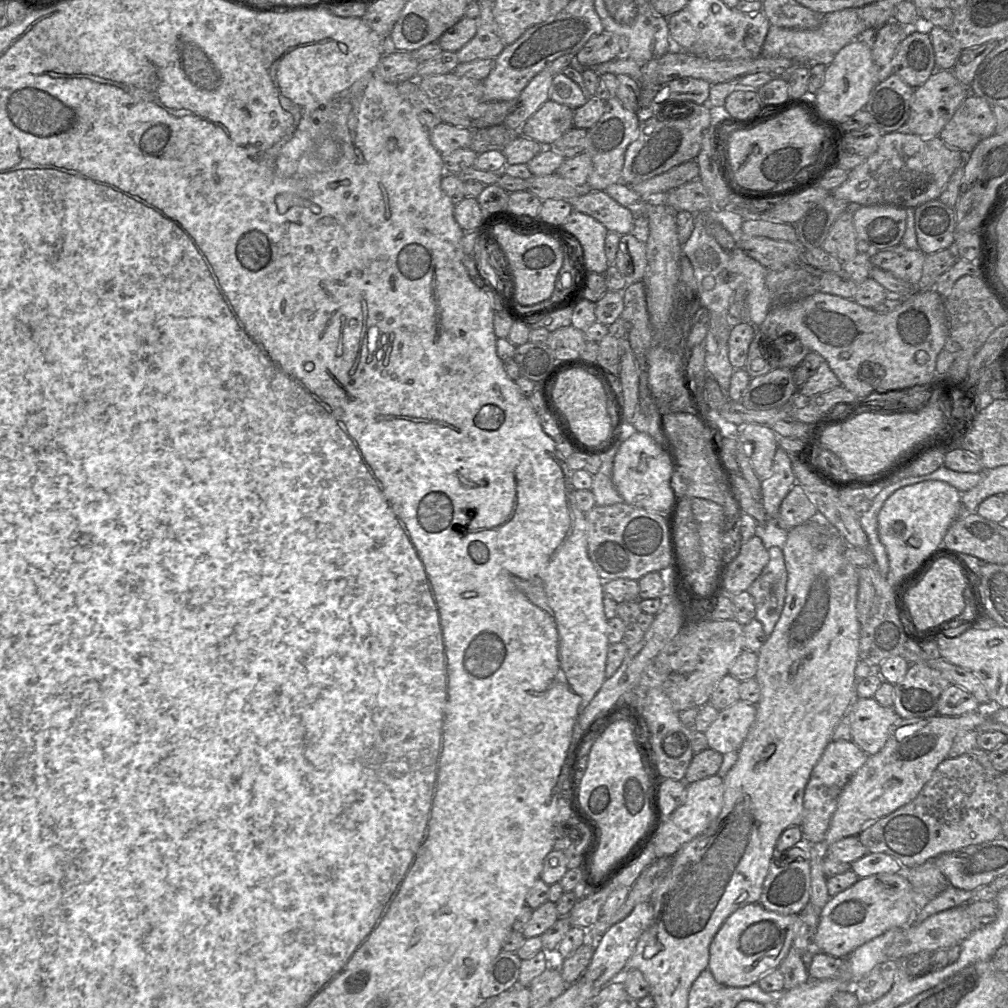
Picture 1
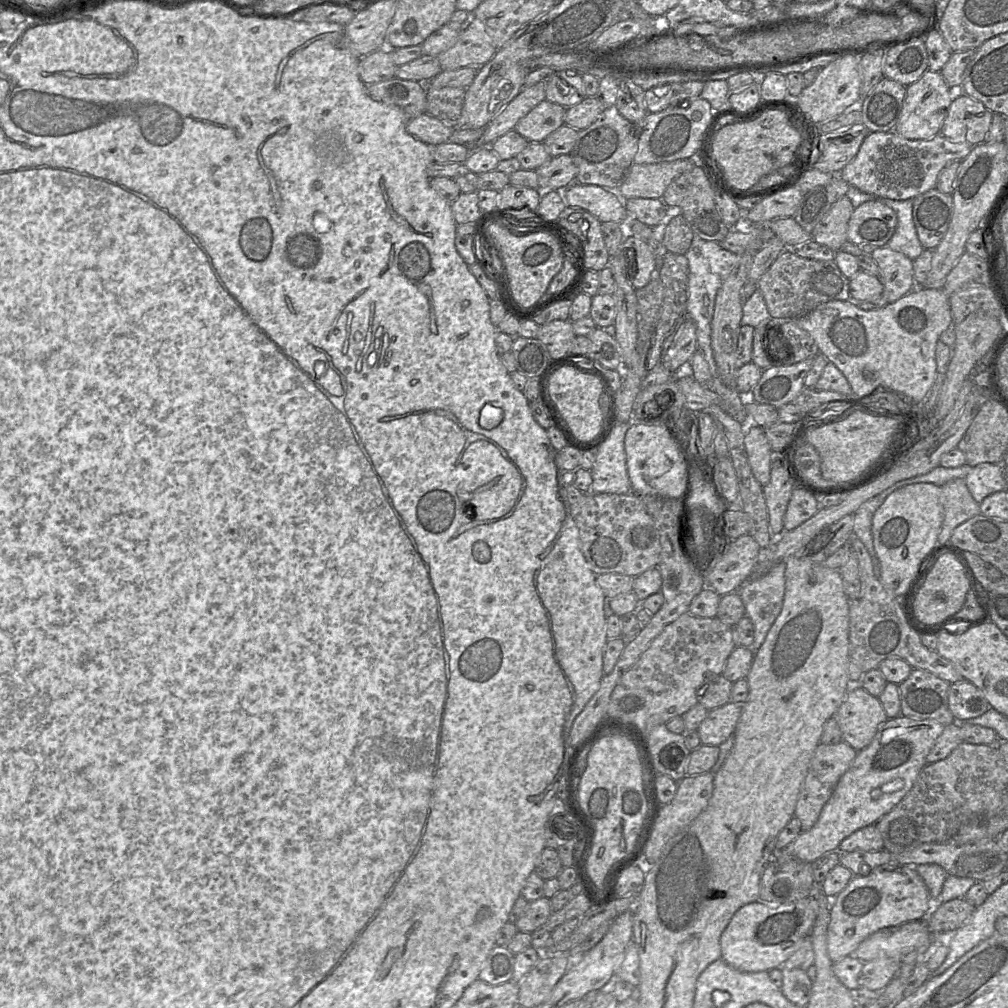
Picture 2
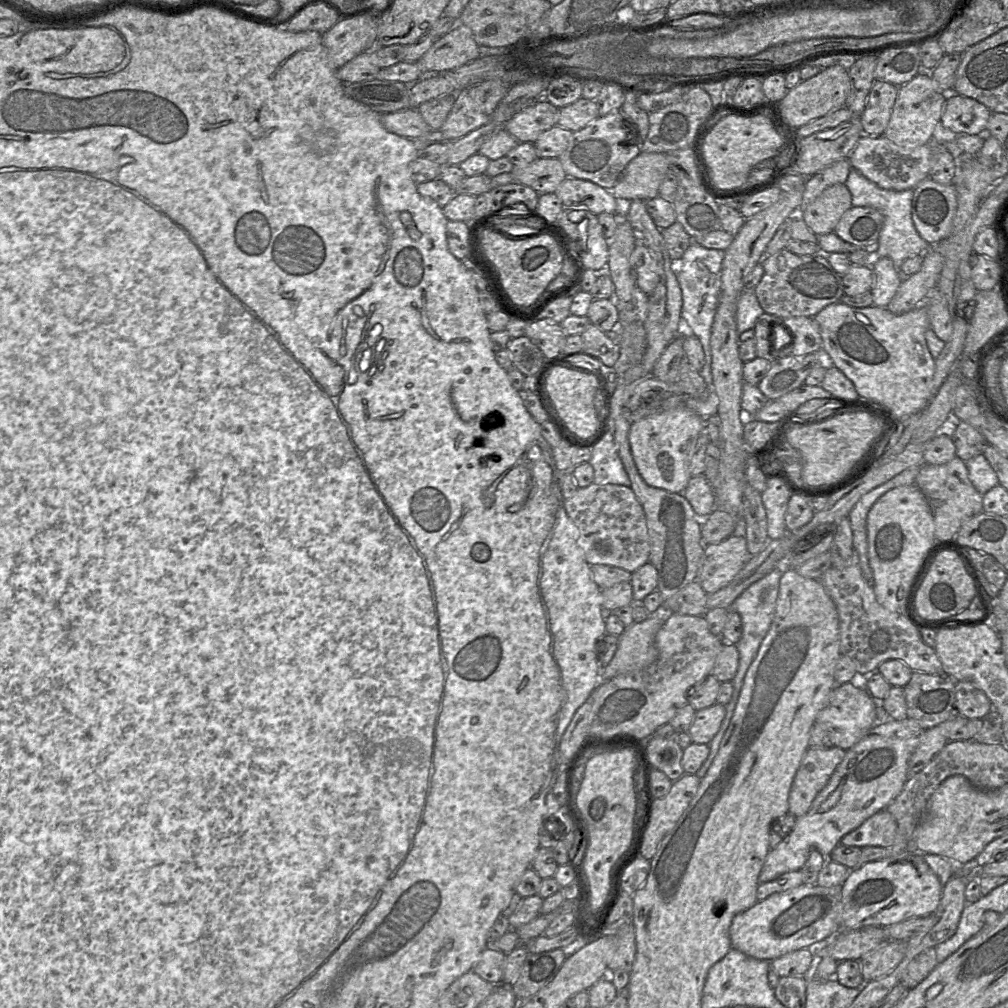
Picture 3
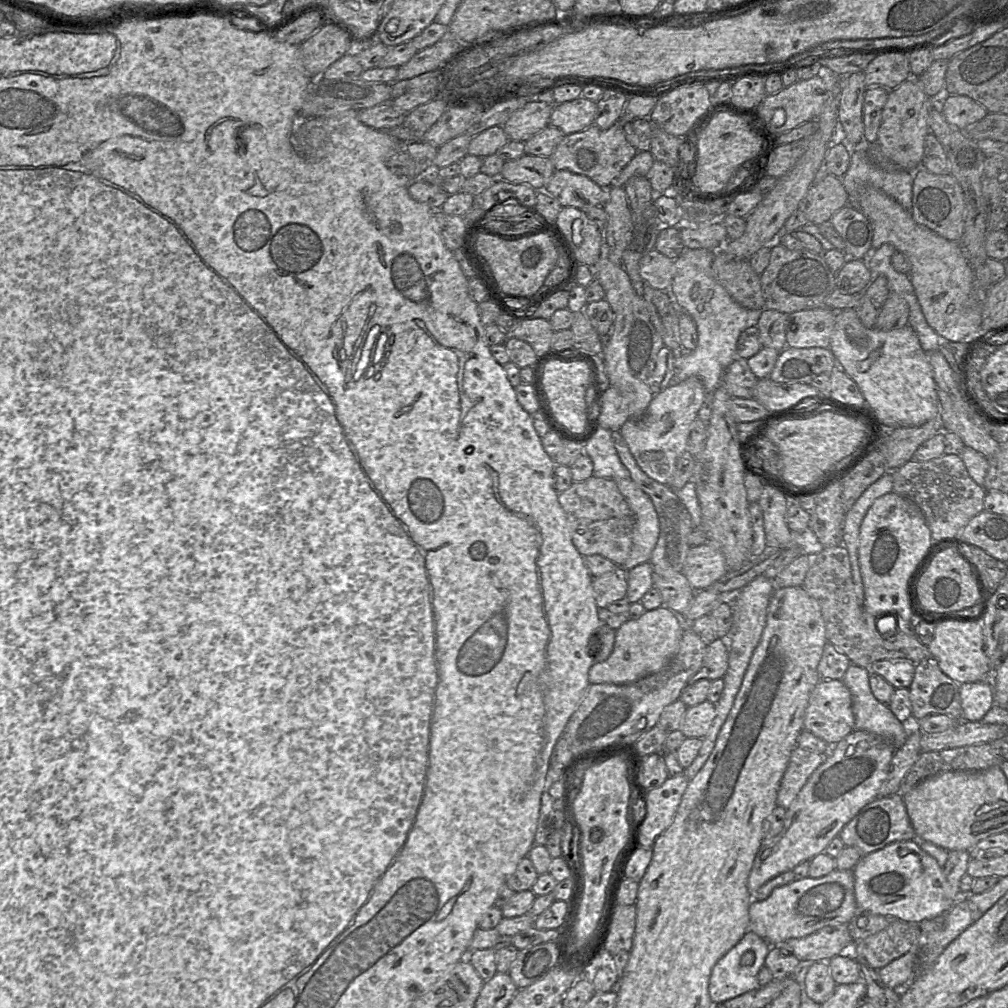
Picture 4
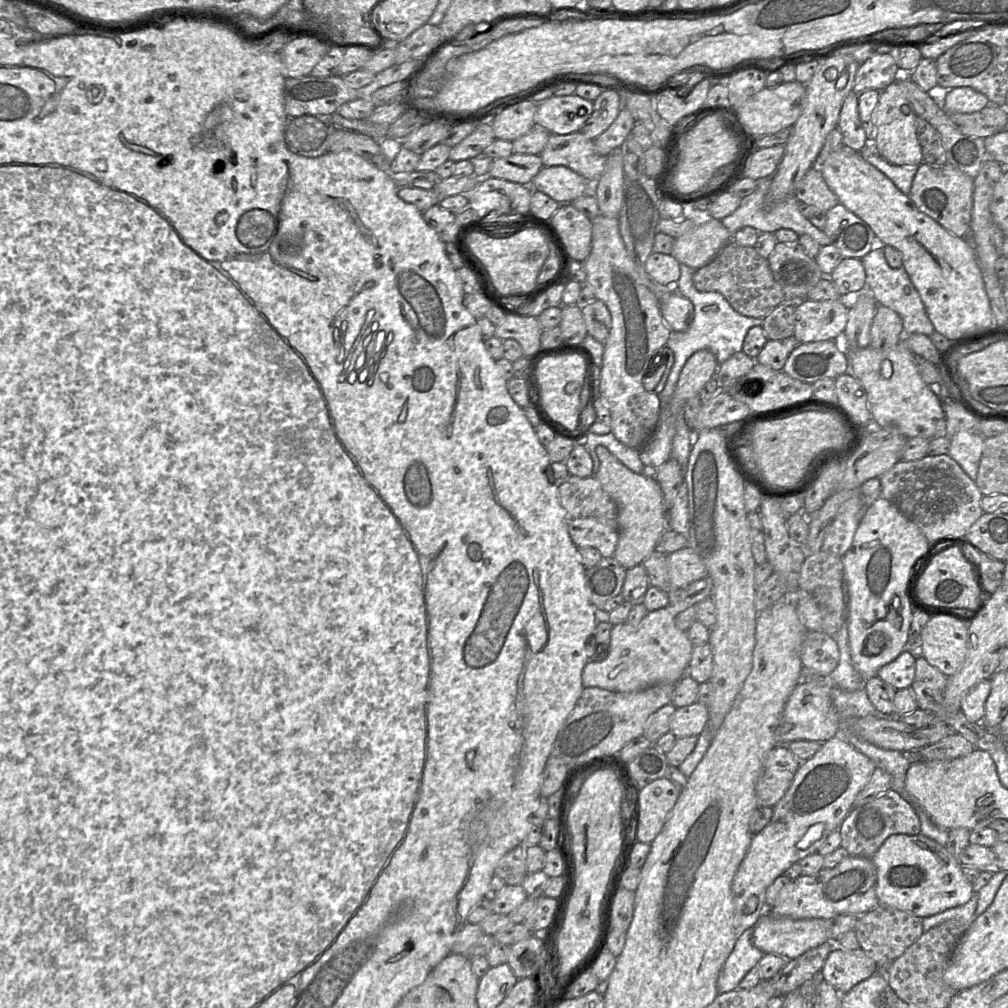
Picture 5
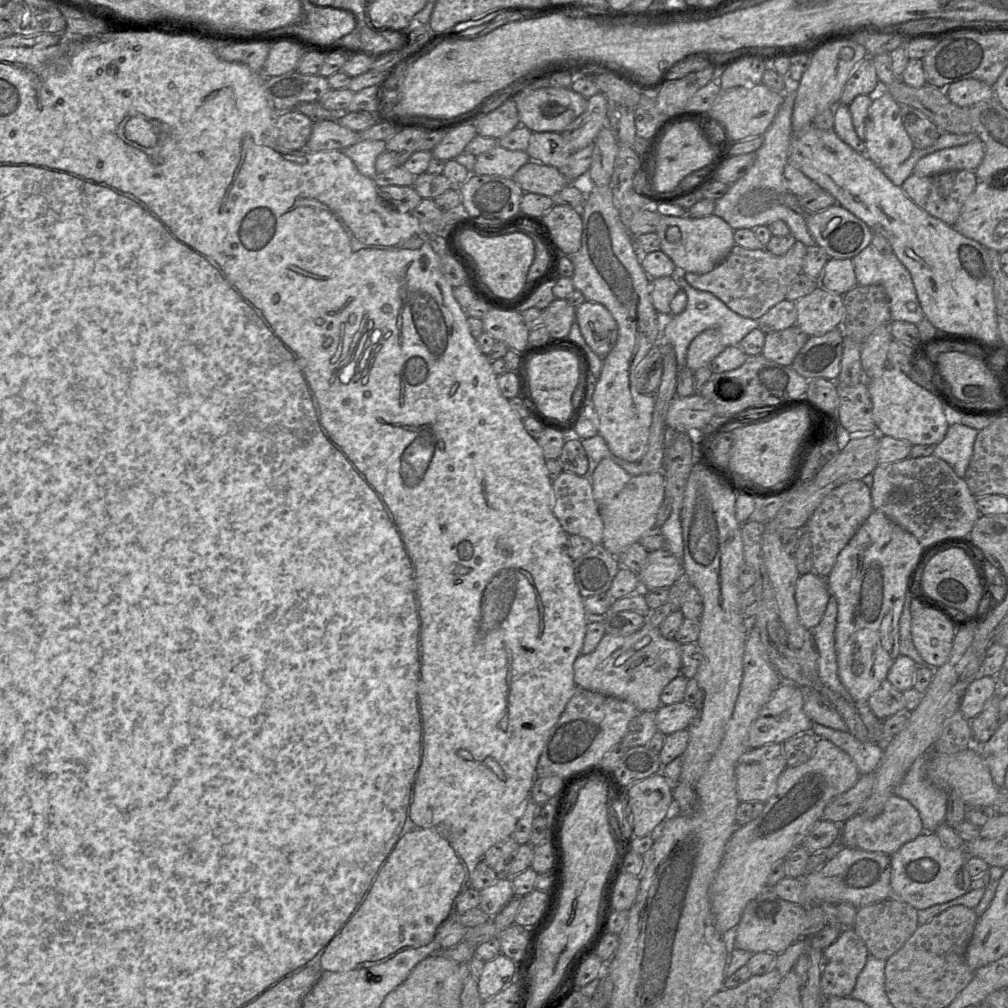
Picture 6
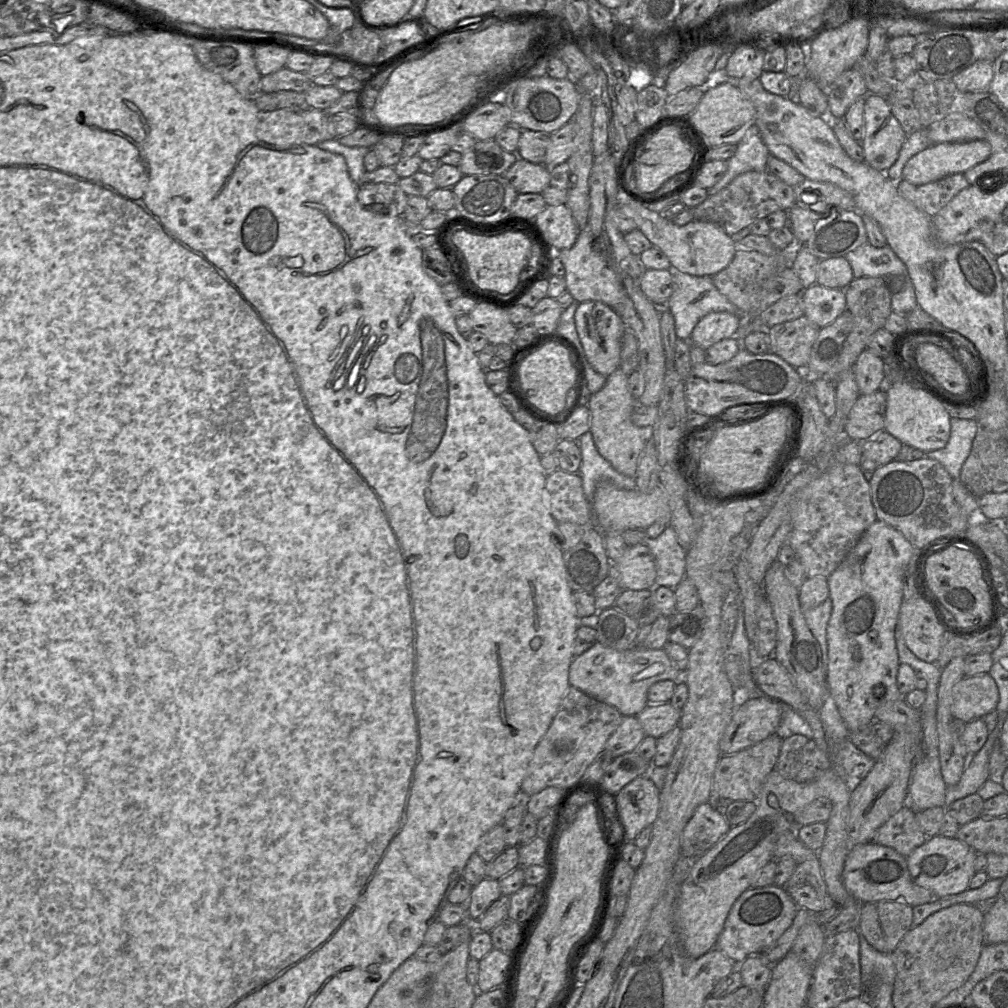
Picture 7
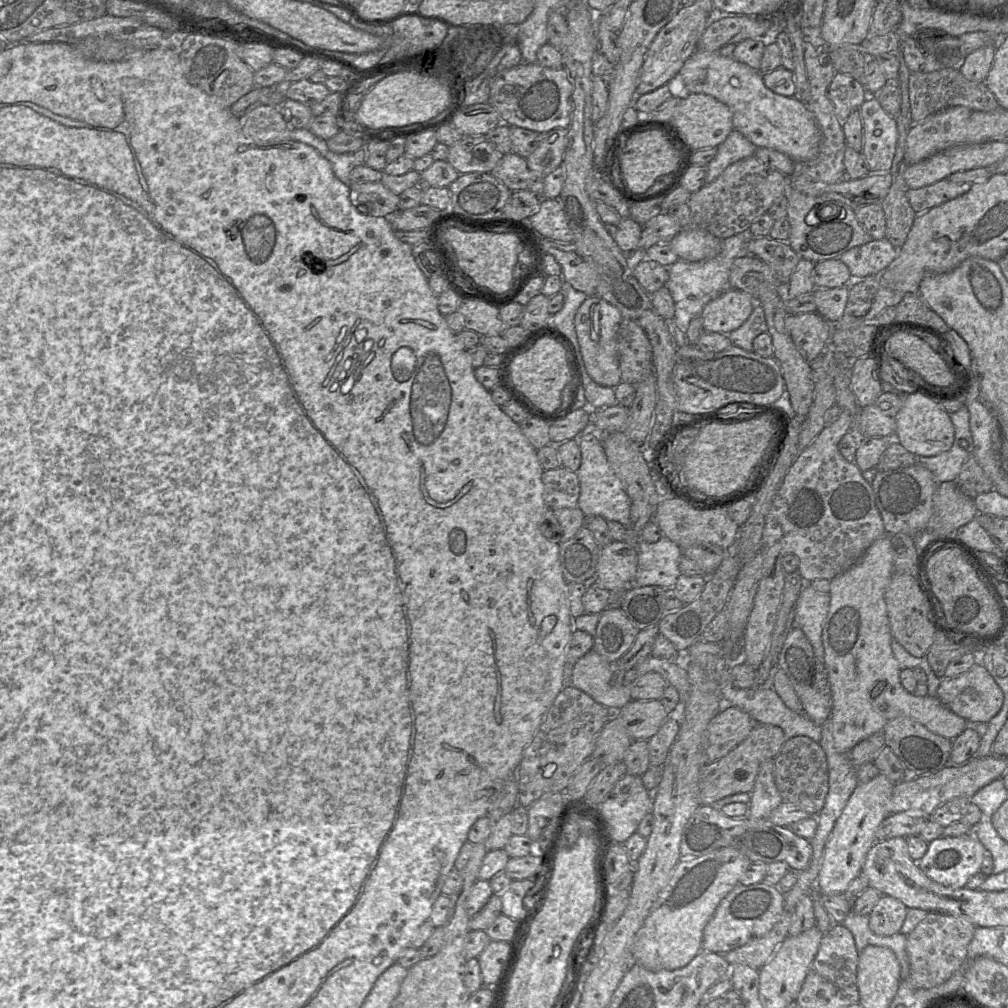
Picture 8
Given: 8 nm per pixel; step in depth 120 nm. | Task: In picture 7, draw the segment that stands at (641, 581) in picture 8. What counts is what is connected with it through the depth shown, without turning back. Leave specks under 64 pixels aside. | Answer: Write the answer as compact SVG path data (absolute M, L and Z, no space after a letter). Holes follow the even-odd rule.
M669 524L658 537L648 538L646 545L655 559L655 587L675 589L686 576L686 551L679 544L675 529Z

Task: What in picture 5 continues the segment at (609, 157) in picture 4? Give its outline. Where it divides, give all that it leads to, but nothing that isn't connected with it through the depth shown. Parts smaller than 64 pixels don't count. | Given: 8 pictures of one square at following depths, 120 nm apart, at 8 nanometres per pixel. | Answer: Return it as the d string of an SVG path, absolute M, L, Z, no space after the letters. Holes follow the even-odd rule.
M581 132L550 134L539 156L543 166L565 166L588 182L595 182L604 172L607 157L598 154L593 140Z

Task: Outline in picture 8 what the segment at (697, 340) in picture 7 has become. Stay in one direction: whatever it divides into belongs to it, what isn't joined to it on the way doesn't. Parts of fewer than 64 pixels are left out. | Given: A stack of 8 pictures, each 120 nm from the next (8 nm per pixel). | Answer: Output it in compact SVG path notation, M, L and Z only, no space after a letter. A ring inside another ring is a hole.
M730 287L705 305L701 314L703 329L706 332L728 334L748 319L754 306L755 300L752 295Z

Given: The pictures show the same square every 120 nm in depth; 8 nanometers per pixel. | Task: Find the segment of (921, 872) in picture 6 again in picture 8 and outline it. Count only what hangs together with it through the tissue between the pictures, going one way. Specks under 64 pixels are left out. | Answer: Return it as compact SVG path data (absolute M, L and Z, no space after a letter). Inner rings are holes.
M972 835L940 837L932 840L925 855L915 862L933 881L962 888L974 874L980 872L985 852L982 843Z

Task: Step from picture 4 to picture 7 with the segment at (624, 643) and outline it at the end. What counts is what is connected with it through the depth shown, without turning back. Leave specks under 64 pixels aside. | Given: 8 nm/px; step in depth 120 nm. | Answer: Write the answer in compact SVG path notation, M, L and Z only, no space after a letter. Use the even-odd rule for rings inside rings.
M597 641L573 658L569 668L569 683L596 700L615 707L623 716L636 716L648 705L647 692L650 686L661 680L672 680L677 684L682 681L683 674L664 649L635 645L620 651Z

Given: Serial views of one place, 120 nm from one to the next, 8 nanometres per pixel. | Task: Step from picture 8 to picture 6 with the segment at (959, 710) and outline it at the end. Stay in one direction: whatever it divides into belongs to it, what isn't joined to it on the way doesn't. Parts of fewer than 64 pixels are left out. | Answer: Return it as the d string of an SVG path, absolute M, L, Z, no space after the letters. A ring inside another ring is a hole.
M993 676L974 680L966 689L960 703L960 711L967 720L974 719L982 712L985 704L995 696L996 681Z

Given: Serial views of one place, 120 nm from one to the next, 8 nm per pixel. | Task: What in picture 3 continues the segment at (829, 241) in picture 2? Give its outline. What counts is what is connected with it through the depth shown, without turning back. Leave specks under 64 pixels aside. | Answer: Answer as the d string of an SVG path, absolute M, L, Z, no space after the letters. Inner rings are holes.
M834 184L794 216L800 216L813 233L822 235L834 232L842 215L851 207L852 197L848 188L845 184Z

